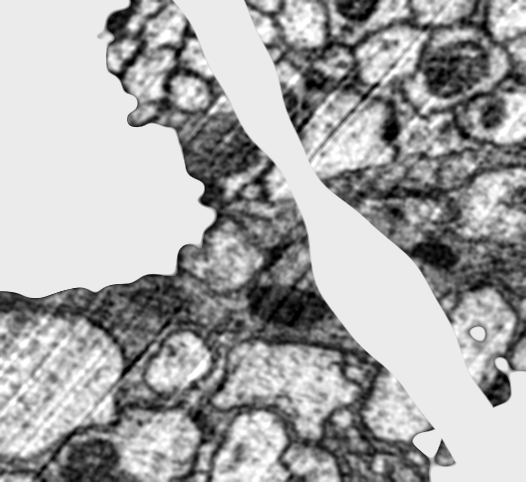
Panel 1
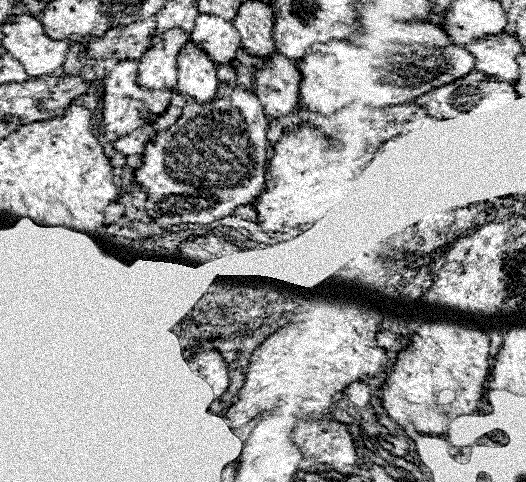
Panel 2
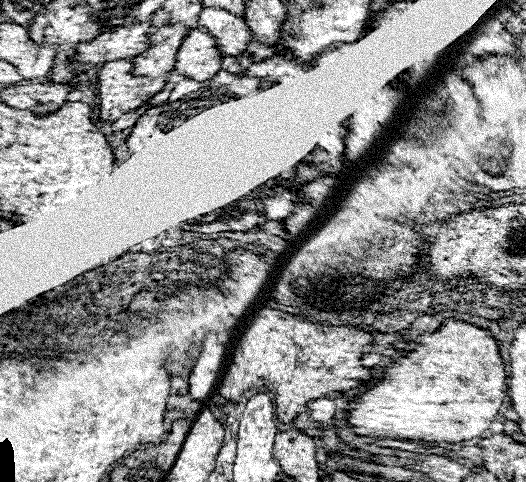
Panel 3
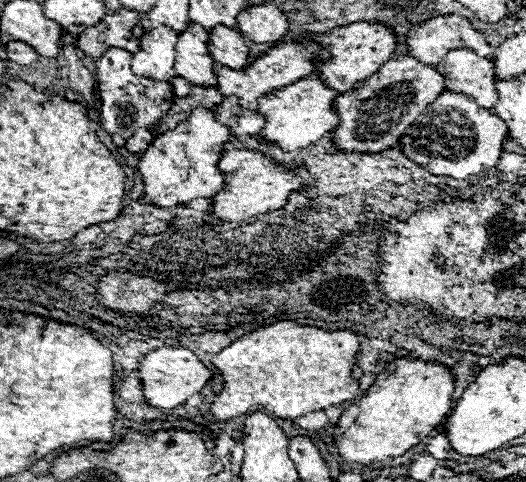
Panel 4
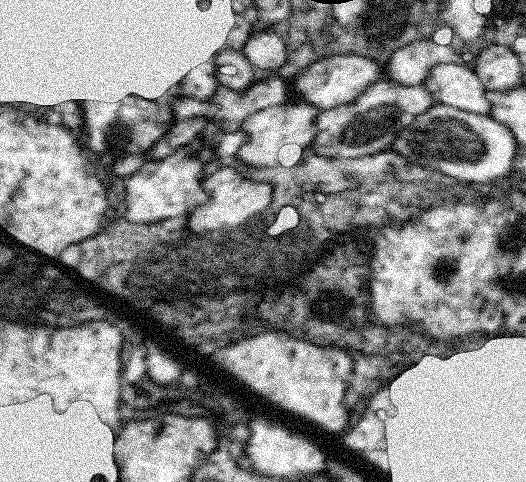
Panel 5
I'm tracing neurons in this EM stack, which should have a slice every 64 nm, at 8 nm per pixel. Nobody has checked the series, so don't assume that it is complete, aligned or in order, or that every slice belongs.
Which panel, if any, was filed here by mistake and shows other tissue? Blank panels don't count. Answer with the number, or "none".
none

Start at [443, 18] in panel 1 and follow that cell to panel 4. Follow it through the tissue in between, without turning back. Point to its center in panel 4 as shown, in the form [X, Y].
[360, 50]

